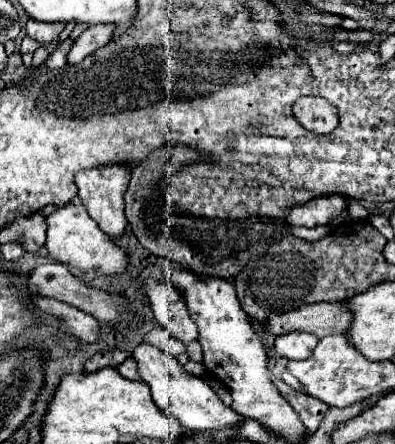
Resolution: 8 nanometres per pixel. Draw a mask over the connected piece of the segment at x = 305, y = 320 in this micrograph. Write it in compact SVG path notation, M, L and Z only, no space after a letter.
M345 301L317 303L289 311L289 315L273 315L273 319L269 319L269 327L263 327L263 331L273 337L281 337L289 331L305 331L321 339L325 335L339 335L341 331L347 331L349 323L351 317L345 309Z

